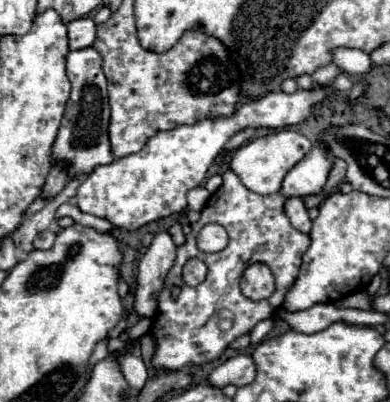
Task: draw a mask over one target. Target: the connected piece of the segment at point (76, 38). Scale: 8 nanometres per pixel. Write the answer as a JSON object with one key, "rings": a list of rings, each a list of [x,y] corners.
{"rings":[[[82,17],[68,23],[68,39],[70,49],[86,49],[96,39],[96,25],[90,17]]]}

